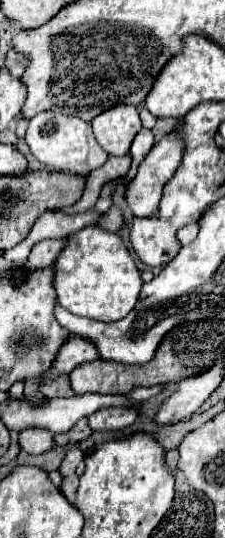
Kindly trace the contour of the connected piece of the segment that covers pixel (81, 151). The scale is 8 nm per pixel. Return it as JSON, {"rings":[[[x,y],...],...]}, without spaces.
{"rings":[[[52,111],[38,113],[36,117],[30,119],[30,125],[26,131],[26,143],[30,147],[30,153],[46,167],[54,171],[74,173],[74,175],[88,175],[90,171],[102,167],[108,159],[106,151],[98,147],[98,141],[92,135],[90,123],[82,121],[80,117],[56,115]]]}

